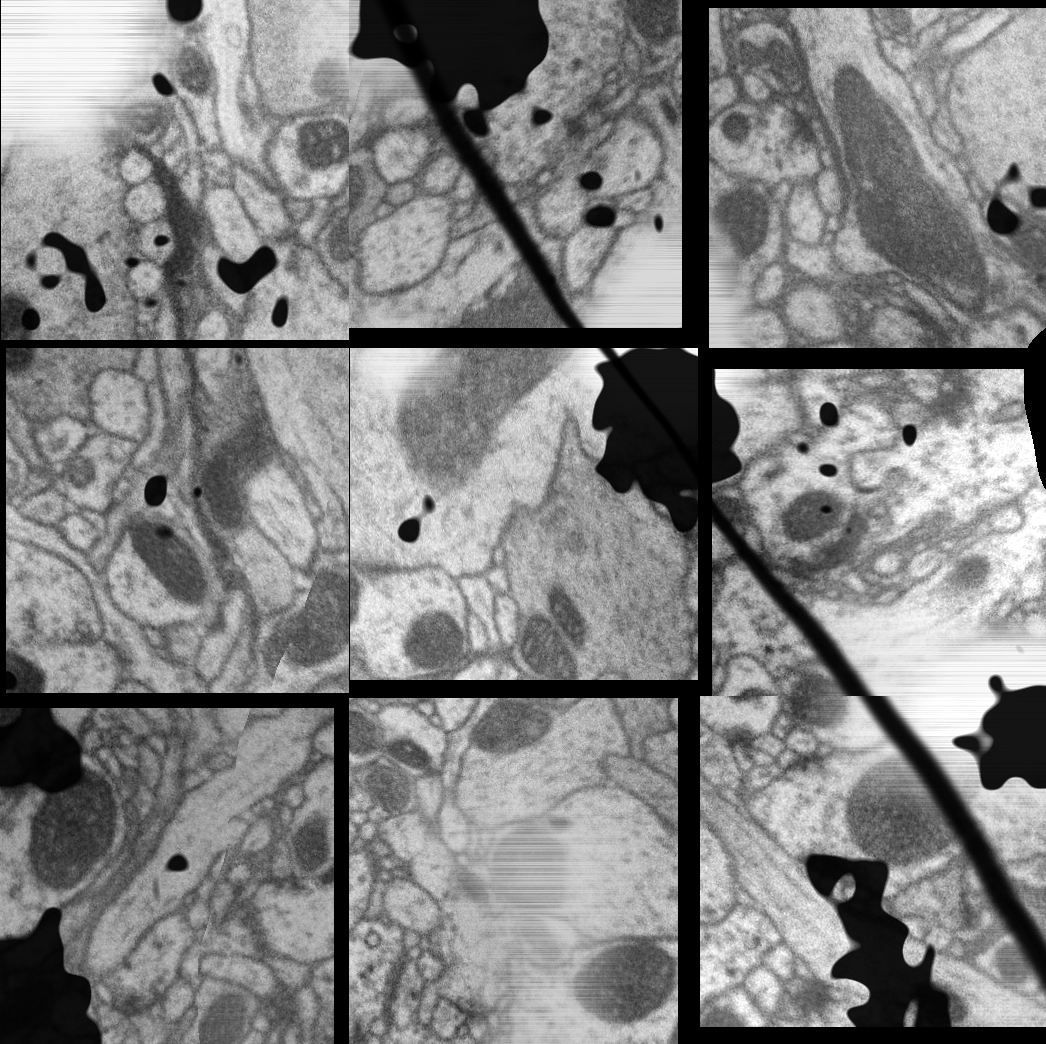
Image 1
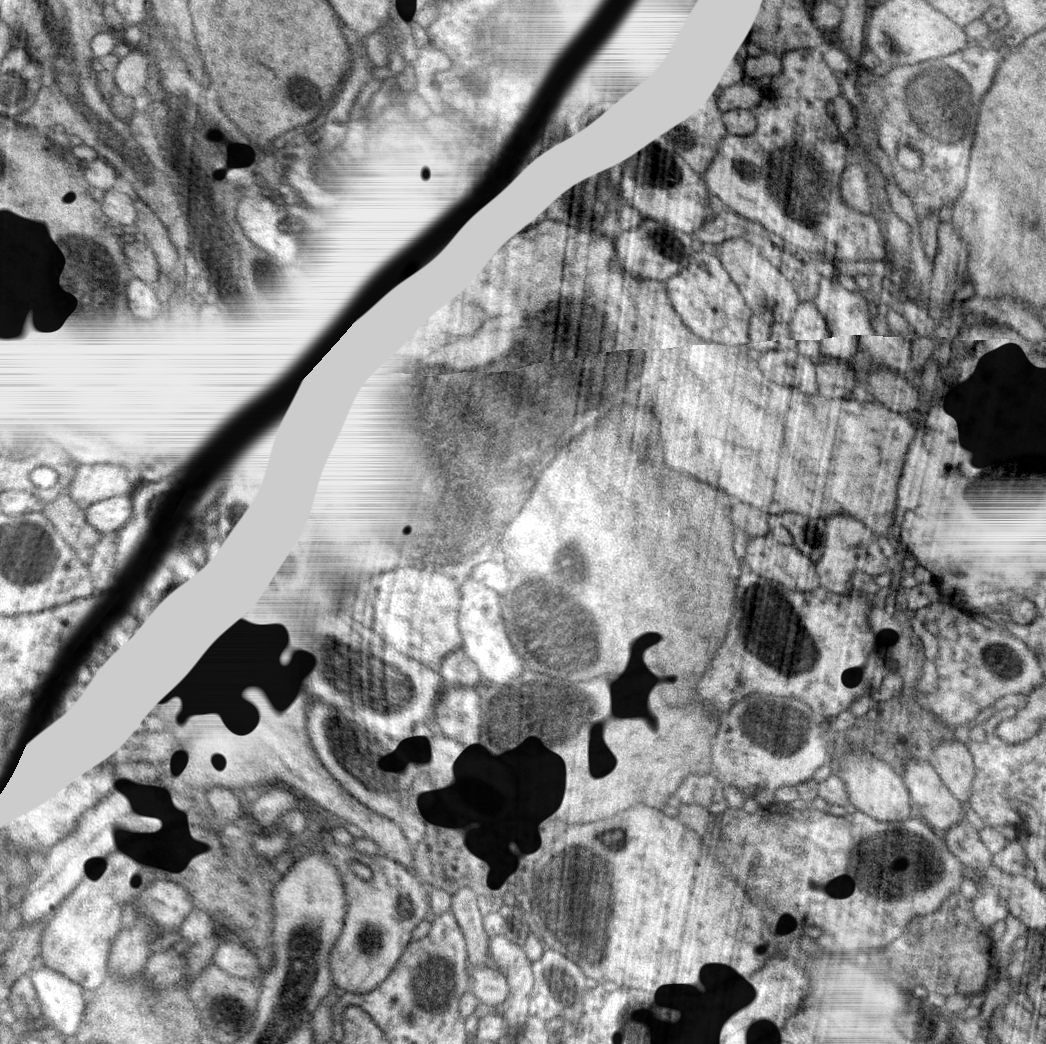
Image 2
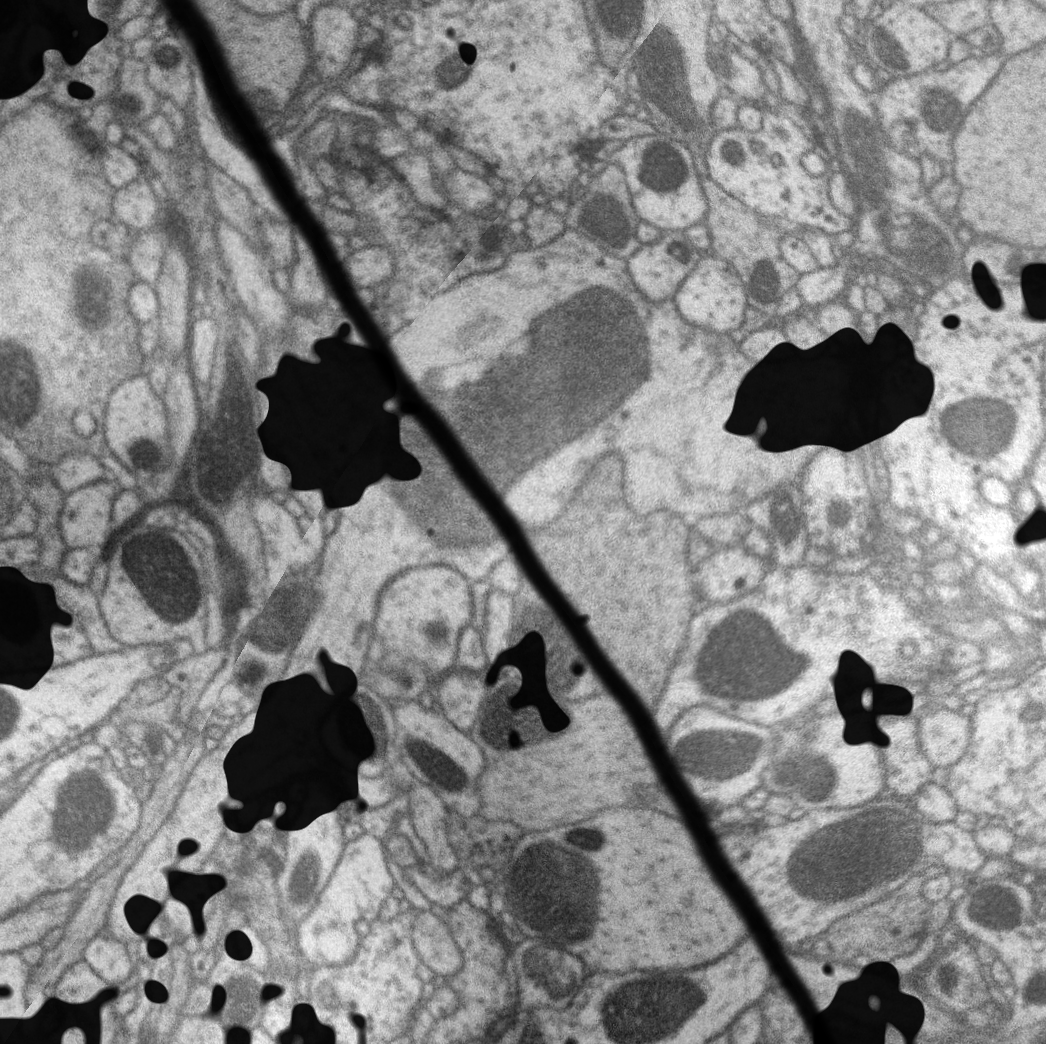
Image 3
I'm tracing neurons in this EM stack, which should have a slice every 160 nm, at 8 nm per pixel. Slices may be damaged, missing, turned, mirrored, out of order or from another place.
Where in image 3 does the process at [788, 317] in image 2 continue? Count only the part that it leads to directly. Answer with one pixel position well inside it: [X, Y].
[739, 236]

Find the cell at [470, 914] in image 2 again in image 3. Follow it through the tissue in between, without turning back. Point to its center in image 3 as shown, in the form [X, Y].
[428, 811]

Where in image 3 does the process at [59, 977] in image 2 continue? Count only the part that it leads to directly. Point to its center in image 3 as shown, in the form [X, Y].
[108, 958]

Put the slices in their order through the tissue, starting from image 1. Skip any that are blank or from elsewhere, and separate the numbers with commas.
1, 3, 2

